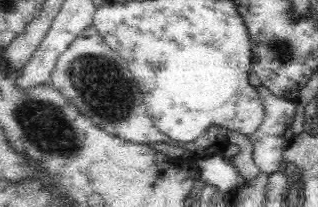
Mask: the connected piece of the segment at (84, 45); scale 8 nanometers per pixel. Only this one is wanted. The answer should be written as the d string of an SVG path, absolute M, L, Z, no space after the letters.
M93 25L83 29L81 35L59 55L51 71L50 84L95 128L111 137L136 145L171 143L147 115L142 93L139 93L139 86L133 81L127 63L107 45Z

